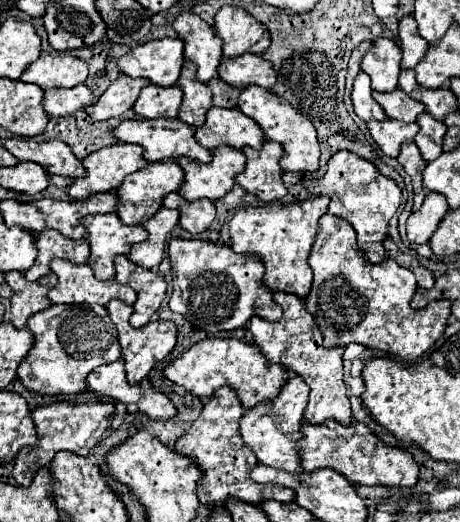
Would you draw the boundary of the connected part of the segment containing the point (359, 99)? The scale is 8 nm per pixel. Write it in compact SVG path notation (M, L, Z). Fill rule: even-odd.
M359 73L351 91L351 99L353 99L353 107L355 107L355 115L363 121L385 121L387 115L381 109L381 105L373 99L373 87L369 85L369 75L367 73Z

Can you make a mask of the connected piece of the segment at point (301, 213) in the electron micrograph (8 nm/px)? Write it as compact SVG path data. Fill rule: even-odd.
M315 197L293 205L269 203L265 207L239 209L229 221L231 247L237 253L257 255L261 259L261 263L265 265L263 283L271 291L285 291L305 299L313 279L307 257L319 231L319 217L327 213L327 207L329 207L329 197Z

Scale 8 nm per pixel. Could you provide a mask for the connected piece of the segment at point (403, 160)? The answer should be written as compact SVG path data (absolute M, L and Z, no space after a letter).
M413 141L405 143L401 147L401 153L397 157L397 161L403 165L403 169L407 171L407 175L411 177L413 181L413 193L415 193L415 205L413 205L413 211L417 211L421 205L423 205L423 199L427 195L425 187L423 187L423 169L425 169L425 161L421 159L419 155L419 149Z

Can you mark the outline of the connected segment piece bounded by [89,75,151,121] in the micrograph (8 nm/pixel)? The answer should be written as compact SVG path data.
M119 75L99 97L99 101L89 107L89 113L93 115L95 121L121 117L125 111L133 107L141 87L147 87L147 85L151 85L147 79L133 79L127 75Z

